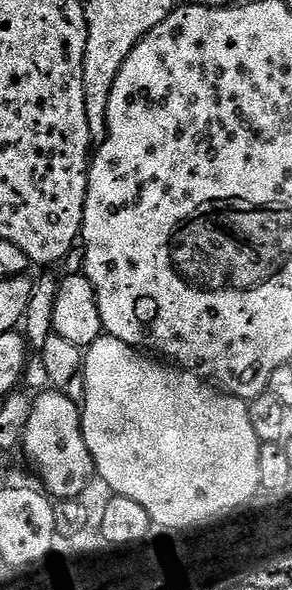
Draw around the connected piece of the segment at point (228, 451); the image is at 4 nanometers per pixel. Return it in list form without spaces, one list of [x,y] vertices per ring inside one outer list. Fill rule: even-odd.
[[[103,334],[101,339],[97,339],[91,347],[85,348],[84,351],[84,375],[86,373],[86,400],[81,400],[80,410],[82,412],[82,432],[84,433],[84,441],[88,445],[88,449],[92,453],[94,458],[94,469],[97,478],[103,479],[108,486],[111,487],[111,492],[114,495],[123,495],[128,497],[132,501],[137,501],[138,504],[144,505],[144,509],[148,509],[148,517],[151,523],[159,523],[160,525],[168,525],[170,529],[198,529],[201,528],[201,523],[206,523],[209,519],[214,519],[217,515],[226,515],[229,511],[234,511],[237,507],[242,507],[254,494],[259,494],[262,482],[260,481],[260,449],[262,444],[258,442],[256,437],[256,429],[252,429],[252,421],[250,420],[250,408],[247,400],[238,399],[236,396],[229,394],[217,386],[211,385],[207,380],[203,379],[202,376],[194,374],[193,371],[187,371],[185,369],[179,369],[174,365],[167,365],[165,362],[159,361],[157,358],[151,357],[149,354],[143,353],[139,348],[129,347],[124,341],[120,341],[116,337],[112,337],[108,334]]]

